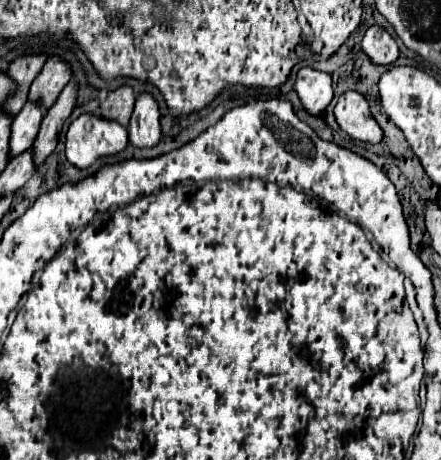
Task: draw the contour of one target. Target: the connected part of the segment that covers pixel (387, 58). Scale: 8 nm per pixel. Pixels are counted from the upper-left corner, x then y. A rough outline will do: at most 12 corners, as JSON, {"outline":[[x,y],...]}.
{"outline":[[382,27],[366,31],[362,51],[374,65],[400,57],[396,41]]}

